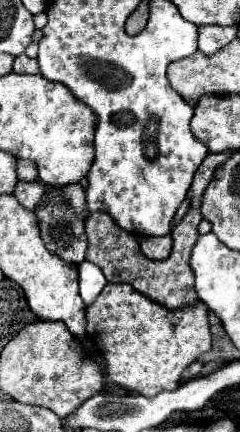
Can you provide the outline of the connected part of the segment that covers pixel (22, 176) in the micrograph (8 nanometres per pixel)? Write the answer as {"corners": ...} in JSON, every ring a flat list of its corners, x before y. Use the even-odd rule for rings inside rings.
{"corners":[[18,159,18,179,20,181,36,181,38,179,38,169,32,161,26,159]]}

